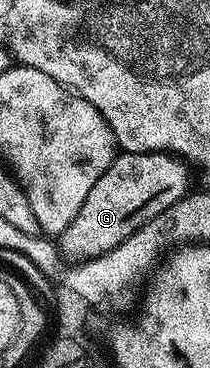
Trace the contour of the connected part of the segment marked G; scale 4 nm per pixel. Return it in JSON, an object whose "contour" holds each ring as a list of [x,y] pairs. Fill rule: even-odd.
{"contour":[[[164,151],[115,154],[112,165],[104,169],[104,177],[92,185],[84,205],[80,205],[80,213],[72,217],[72,225],[62,231],[61,250],[71,260],[81,261],[116,249],[116,245],[132,237],[136,229],[148,225],[154,217],[160,217],[160,213],[188,194],[191,190],[189,169],[179,156]]]}

